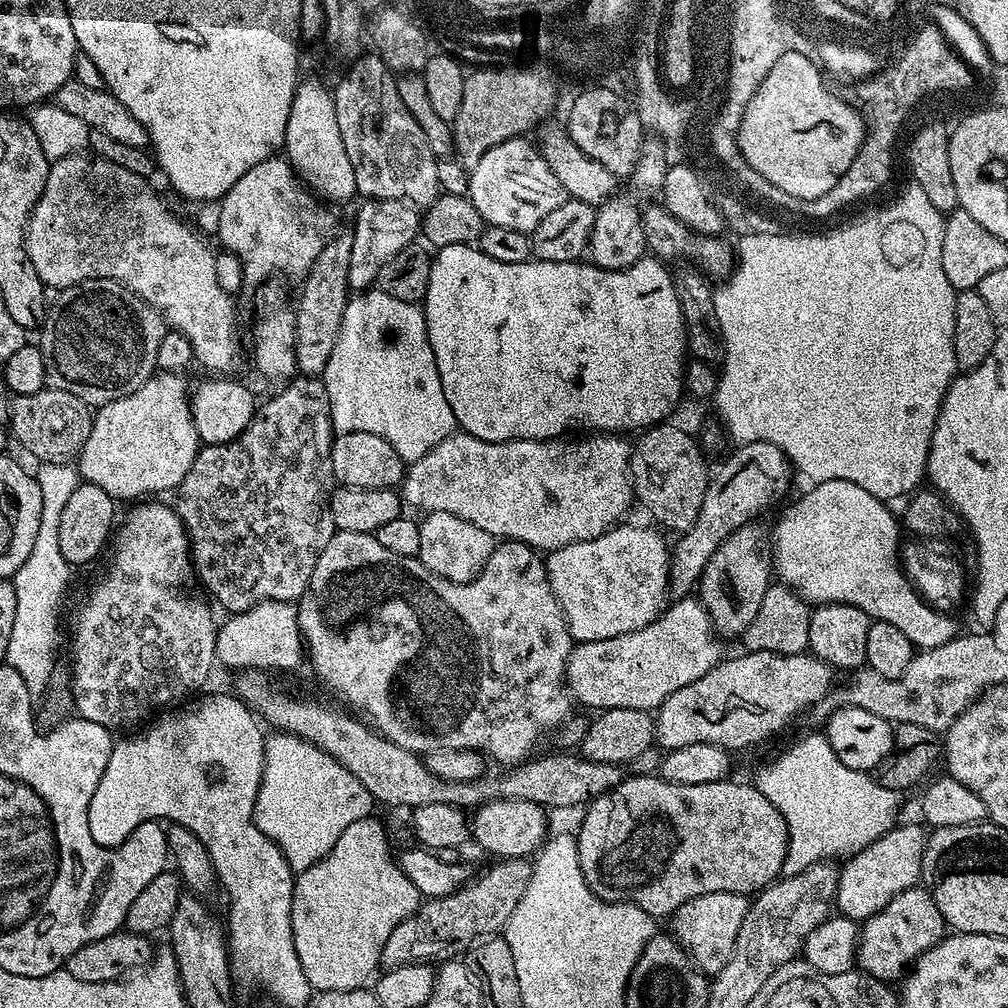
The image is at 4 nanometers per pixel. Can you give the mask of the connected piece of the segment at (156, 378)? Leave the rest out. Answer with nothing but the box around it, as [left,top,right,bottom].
[78,372,202,502]

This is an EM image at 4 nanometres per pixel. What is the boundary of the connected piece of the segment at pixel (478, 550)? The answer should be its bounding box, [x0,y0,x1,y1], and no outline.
[419,512,494,584]

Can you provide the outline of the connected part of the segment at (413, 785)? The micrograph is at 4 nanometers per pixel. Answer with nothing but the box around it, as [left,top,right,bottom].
[235,670,626,810]

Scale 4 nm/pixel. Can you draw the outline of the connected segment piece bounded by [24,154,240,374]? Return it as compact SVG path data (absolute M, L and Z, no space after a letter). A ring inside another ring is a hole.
M77 154L75 156L67 156L61 160L51 161L48 177L46 178L46 186L42 190L42 194L38 198L38 202L32 208L32 212L28 216L28 228L24 232L24 245L26 246L26 254L30 258L30 262L34 266L34 270L38 274L38 278L44 284L45 289L63 290L66 288L74 288L78 284L85 283L89 280L113 280L124 287L129 288L134 295L139 296L145 304L155 308L161 316L164 317L165 325L171 331L180 332L190 342L192 347L192 355L197 365L201 364L204 368L213 368L213 373L228 374L232 367L236 364L236 359L240 356L240 348L236 345L236 308L233 297L226 295L222 290L222 286L218 286L218 277L214 275L214 262L216 257L213 249L208 249L203 244L201 237L197 235L191 227L187 228L170 209L164 205L164 200L148 185L149 181L138 174L130 174L130 170L122 170L122 166L114 166L114 162L106 162L106 158L95 154Z

